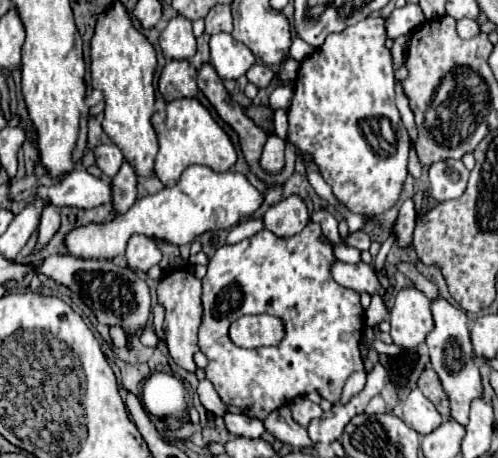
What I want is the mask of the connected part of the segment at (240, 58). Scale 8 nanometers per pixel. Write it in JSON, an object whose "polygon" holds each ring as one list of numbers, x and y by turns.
{"polygon":[[227,32,211,36,209,46,211,46,211,64,215,66,217,74,225,80,231,78,237,80,247,72,247,68,251,68,251,64,255,64,253,52,243,42,233,40,233,36]]}

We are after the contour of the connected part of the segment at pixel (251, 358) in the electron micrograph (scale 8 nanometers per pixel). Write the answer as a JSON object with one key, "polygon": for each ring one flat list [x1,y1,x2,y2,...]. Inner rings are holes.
{"polygon":[[309,222,299,234,291,238,279,238,263,228,251,238,217,248,203,278,203,322,199,328,199,348,209,360,205,374,225,404,249,408,251,416,265,420,267,412,289,404,297,396,305,396,313,390,317,390,325,400,333,404,339,402,345,380,353,372,363,370,359,340,363,336,365,318,359,304,359,294,339,286,333,280,333,264,333,248,323,242,323,232,315,222],[245,314,271,314,281,318,285,326,285,338,271,348,237,348,229,340,227,330,231,322]]}

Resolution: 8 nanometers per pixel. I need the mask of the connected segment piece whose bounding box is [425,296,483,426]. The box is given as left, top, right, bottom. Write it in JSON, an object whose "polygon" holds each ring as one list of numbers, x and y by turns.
{"polygon":[[437,296,431,302,431,312,435,320,433,332,427,336,425,344,431,356,431,364,435,372,441,378,441,384,449,396,451,402,451,418,455,418,459,424,467,424,469,420,469,404,475,398,481,398,481,374,479,368,471,360,471,340,469,340,469,318,461,308,455,308,451,302,447,302,443,296]]}

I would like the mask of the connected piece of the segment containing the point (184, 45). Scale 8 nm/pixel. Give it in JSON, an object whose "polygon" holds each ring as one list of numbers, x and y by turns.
{"polygon":[[183,16,171,18,167,28,161,32,159,44,165,58,171,58,171,60,191,58,195,54,195,36,191,30,191,22]]}

